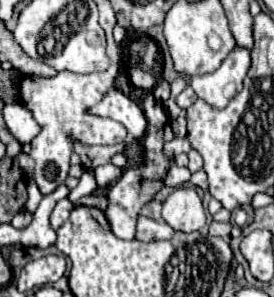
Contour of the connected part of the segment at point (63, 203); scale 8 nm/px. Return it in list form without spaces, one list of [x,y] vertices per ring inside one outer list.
[[[61,199],[61,201],[55,205],[53,213],[51,213],[51,219],[49,219],[49,221],[51,221],[51,229],[59,229],[59,227],[67,221],[71,209],[73,209],[73,203],[67,201],[67,199]]]

